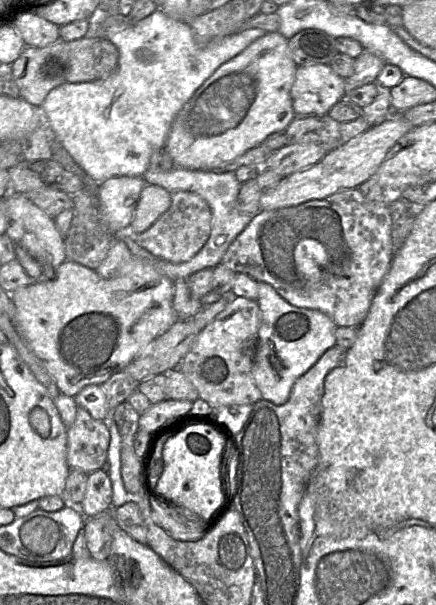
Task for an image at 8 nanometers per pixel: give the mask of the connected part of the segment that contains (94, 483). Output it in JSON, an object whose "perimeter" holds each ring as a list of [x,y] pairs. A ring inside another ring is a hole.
{"perimeter":[[[103,469],[88,474],[84,499],[79,506],[85,518],[90,518],[112,508],[112,483]]]}

